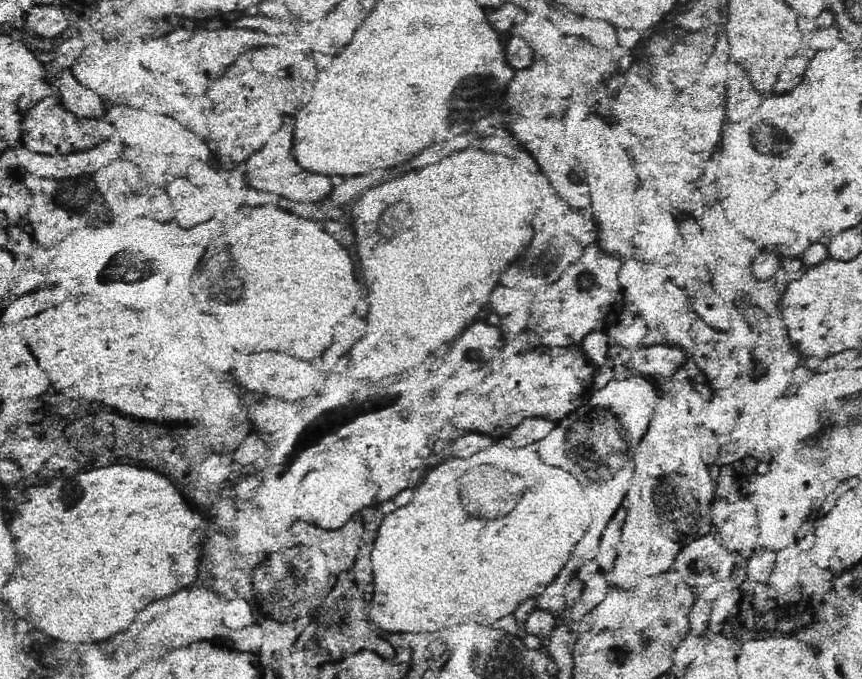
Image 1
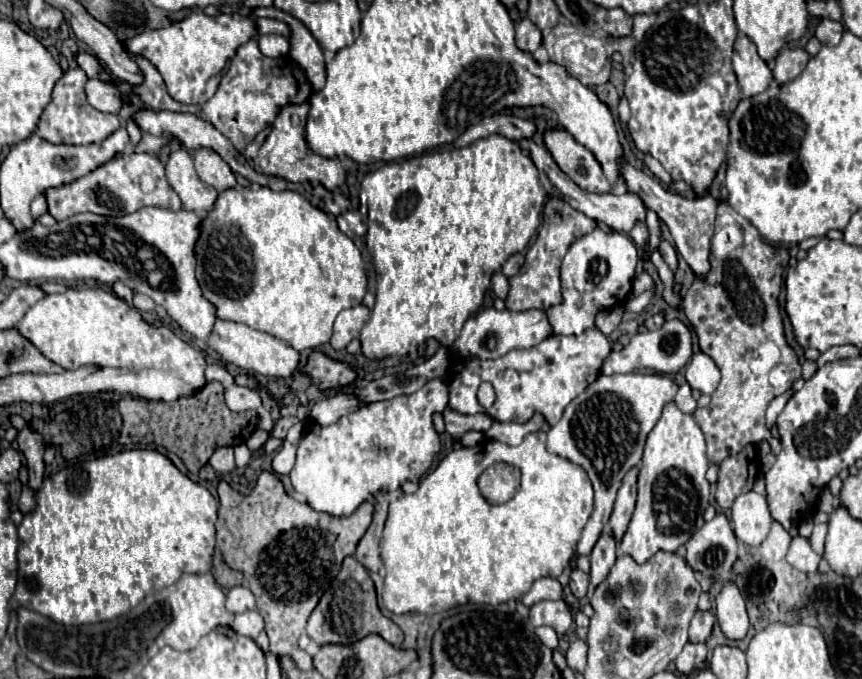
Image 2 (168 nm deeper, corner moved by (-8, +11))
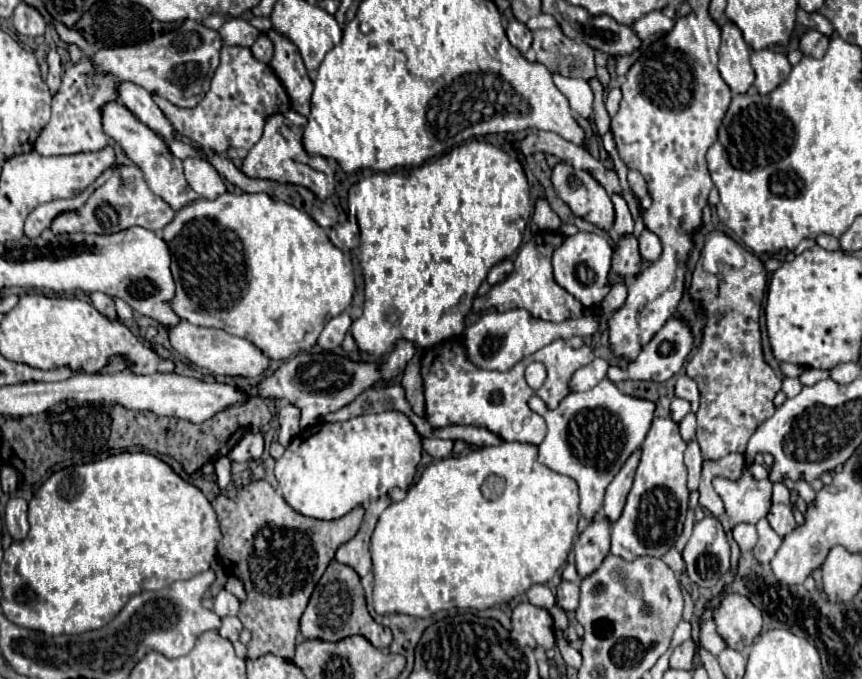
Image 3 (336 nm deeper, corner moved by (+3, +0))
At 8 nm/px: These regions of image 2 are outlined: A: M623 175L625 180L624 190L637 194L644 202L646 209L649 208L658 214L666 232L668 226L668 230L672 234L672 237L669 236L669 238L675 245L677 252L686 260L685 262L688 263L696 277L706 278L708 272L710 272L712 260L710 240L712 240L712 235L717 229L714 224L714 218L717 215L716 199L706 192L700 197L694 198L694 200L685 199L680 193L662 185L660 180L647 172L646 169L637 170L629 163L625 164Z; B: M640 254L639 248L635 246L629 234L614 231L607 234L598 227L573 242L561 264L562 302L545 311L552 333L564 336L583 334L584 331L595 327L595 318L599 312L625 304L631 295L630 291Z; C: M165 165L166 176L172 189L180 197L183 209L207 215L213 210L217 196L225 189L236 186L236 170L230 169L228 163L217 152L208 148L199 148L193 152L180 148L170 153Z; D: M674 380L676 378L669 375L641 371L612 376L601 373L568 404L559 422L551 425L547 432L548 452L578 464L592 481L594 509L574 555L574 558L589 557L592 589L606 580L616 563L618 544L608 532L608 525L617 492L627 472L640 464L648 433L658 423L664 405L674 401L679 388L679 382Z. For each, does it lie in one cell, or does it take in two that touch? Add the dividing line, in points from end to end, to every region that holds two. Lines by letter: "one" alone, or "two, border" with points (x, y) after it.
A: one
B: one
C: two, border (192, 152), (192, 162), (197, 175), (211, 185), (218, 193)
D: two, border (607, 532), (605, 531), (596, 540), (589, 556)

